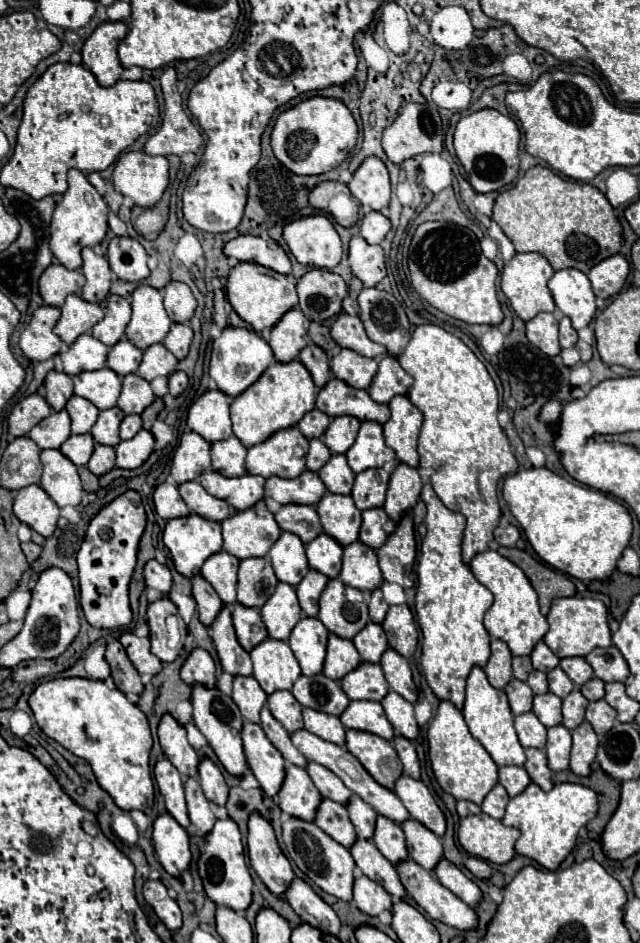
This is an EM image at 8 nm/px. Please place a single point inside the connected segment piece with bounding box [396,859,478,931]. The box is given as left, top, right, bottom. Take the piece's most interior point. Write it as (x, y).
(423, 886)

